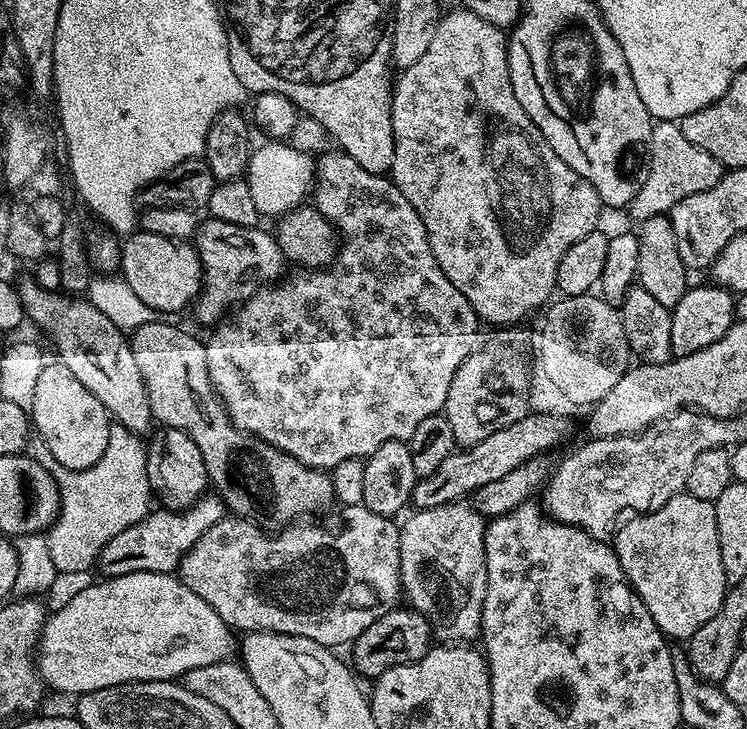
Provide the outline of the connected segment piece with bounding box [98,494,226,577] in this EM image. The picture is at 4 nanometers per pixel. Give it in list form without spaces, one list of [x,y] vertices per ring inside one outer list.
[[[215,494],[201,496],[183,512],[159,511],[150,511],[143,520],[126,527],[126,530],[106,542],[98,559],[98,568],[104,571],[101,573],[105,577],[135,572],[175,573],[184,555],[194,546],[194,542],[198,542],[198,538],[202,538],[202,534],[206,534],[210,526],[214,526],[226,516],[224,502]]]

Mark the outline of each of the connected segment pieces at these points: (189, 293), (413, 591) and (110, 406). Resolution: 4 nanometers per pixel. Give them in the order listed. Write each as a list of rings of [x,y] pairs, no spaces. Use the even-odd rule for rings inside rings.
[[[139,230],[123,237],[118,272],[130,289],[160,314],[183,313],[199,296],[204,283],[200,255],[191,243]]]
[[[457,502],[422,508],[413,511],[413,516],[400,524],[400,590],[403,599],[411,611],[428,621],[433,637],[448,646],[460,646],[479,637],[486,598],[486,520],[469,504]]]
[[[32,278],[19,281],[18,287],[25,317],[29,321],[33,320],[38,327],[45,328],[52,335],[52,340],[56,343],[57,350],[60,351],[59,363],[64,364],[66,370],[70,370],[70,374],[74,374],[74,378],[78,378],[78,382],[82,382],[82,386],[86,386],[86,390],[90,390],[90,394],[94,394],[94,398],[102,402],[102,406],[106,406],[109,417],[115,423],[137,434],[144,434],[144,431],[147,433],[154,424],[154,408],[148,403],[148,391],[142,382],[138,362],[134,362],[129,337],[118,326],[110,322],[101,310],[96,309],[88,298],[73,298],[63,291],[46,289]]]

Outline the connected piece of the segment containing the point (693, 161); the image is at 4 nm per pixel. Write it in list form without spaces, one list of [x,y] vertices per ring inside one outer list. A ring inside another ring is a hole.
[[[657,120],[652,126],[652,137],[646,146],[646,171],[643,173],[640,189],[628,203],[627,215],[633,216],[636,222],[671,213],[672,208],[682,198],[690,198],[690,194],[702,194],[702,190],[710,190],[714,182],[718,182],[725,174],[724,165],[714,158],[714,154],[706,154],[699,146],[694,146],[682,134],[679,123],[671,120]]]

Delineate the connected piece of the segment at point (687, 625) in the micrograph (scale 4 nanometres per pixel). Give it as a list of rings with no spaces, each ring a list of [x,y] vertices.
[[[685,491],[679,496],[671,496],[666,506],[621,524],[614,537],[614,547],[624,579],[632,585],[638,598],[642,598],[646,610],[650,610],[650,618],[654,618],[658,630],[669,641],[687,642],[699,628],[710,622],[710,618],[714,618],[714,614],[718,614],[730,585],[722,570],[722,550],[718,550],[718,522],[713,501],[694,498]]]

